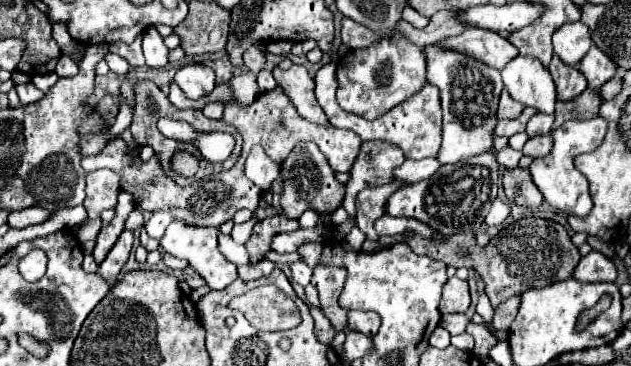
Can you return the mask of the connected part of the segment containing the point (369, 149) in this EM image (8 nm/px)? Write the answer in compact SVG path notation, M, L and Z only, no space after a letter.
M364 142L360 146L360 152L354 160L354 166L350 168L350 180L344 184L344 200L342 206L348 212L346 222L338 226L338 240L344 240L344 236L356 226L356 196L360 190L368 186L382 186L394 179L393 171L404 162L404 152L400 146L388 144L388 142Z

